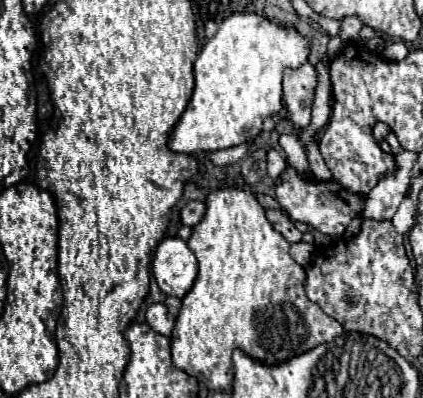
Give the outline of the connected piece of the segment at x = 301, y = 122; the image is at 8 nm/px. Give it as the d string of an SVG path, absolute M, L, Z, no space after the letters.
M306 62L298 70L286 70L284 74L284 102L290 112L290 122L294 126L308 126L316 90L314 66Z

